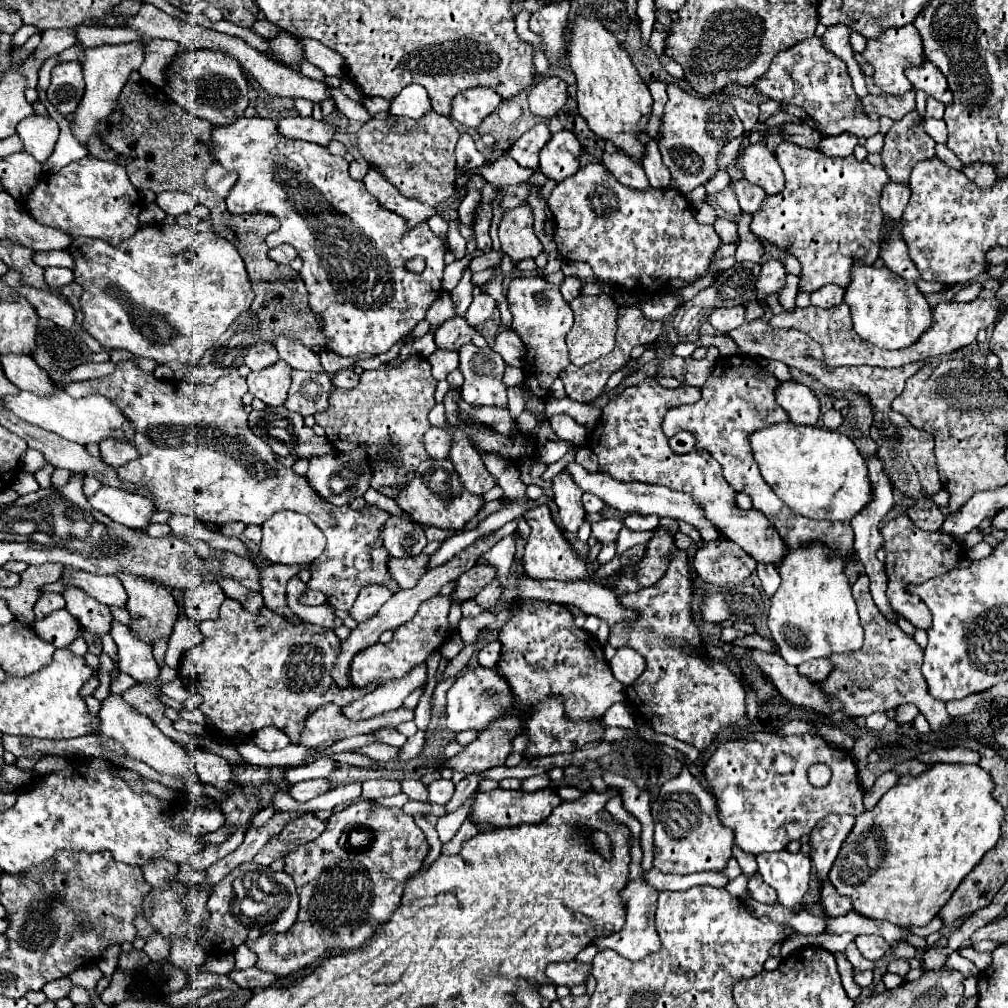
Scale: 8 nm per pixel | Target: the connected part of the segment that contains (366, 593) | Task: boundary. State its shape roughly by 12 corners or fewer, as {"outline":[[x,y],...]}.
{"outline":[[386,587],[360,591],[350,617],[358,623],[372,619],[392,597]]}

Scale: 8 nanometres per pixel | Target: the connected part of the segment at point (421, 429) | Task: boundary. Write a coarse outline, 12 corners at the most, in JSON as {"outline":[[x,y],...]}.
{"outline":[[430,363],[364,371],[318,413],[336,451],[366,449],[396,499],[430,459]]}

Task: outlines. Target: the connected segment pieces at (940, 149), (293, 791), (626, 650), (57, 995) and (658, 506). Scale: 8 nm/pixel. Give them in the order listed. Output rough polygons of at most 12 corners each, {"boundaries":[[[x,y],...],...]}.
{"boundaries":[[[936,145],[936,155],[954,169],[962,169],[962,161],[946,147]],[[310,779],[288,789],[298,803],[328,791],[326,779]],[[622,647],[610,661],[614,677],[628,687],[642,675],[646,659]],[[56,979],[46,983],[42,991],[50,1001],[68,997],[72,981]],[[566,467],[582,491],[622,513],[654,513],[692,523],[702,541],[724,539],[702,507],[678,491],[618,483]]]}

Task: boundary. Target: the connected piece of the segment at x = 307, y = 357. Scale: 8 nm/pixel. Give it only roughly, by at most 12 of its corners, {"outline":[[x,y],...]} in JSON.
{"outline":[[284,335],[274,339],[292,369],[324,373],[320,357]]}

